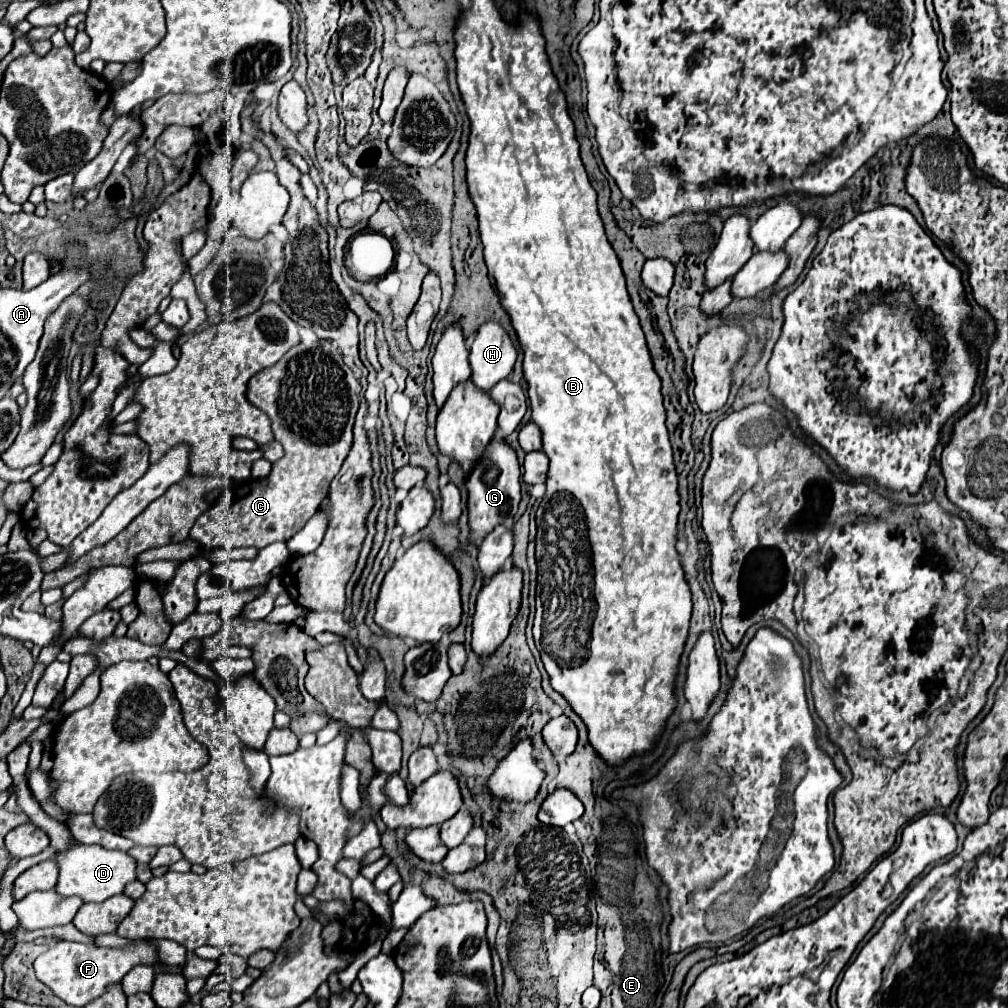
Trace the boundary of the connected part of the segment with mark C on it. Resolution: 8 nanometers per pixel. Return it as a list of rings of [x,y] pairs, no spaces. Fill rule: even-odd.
[[[301,341],[273,367],[251,377],[247,397],[271,419],[273,435],[283,445],[285,457],[273,463],[267,477],[241,483],[235,493],[227,489],[223,511],[219,503],[213,503],[195,521],[189,537],[203,549],[263,549],[299,533],[327,497],[329,483],[351,449],[359,389],[361,385],[343,361],[341,349],[333,347],[331,341]]]

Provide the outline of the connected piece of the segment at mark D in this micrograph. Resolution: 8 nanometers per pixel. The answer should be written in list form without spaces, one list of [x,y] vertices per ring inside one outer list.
[[[71,839],[65,851],[55,851],[53,861],[59,867],[59,881],[55,885],[55,891],[63,897],[77,895],[85,903],[89,901],[105,901],[111,895],[117,895],[123,891],[123,887],[135,879],[135,867],[137,863],[123,851],[109,851],[101,845],[85,845],[77,839]]]

